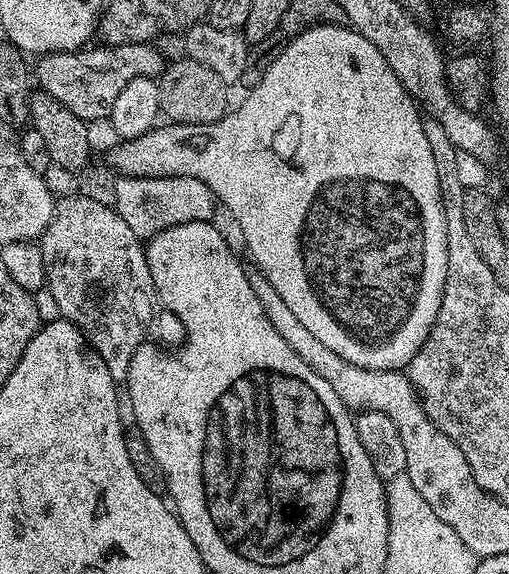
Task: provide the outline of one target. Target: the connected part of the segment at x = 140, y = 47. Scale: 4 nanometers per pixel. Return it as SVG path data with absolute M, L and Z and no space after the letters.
M152 42L119 43L116 45L86 46L79 51L53 51L40 56L35 63L35 83L42 92L55 97L75 117L86 121L104 120L119 93L123 93L127 81L135 77L152 79L163 70L161 55Z

